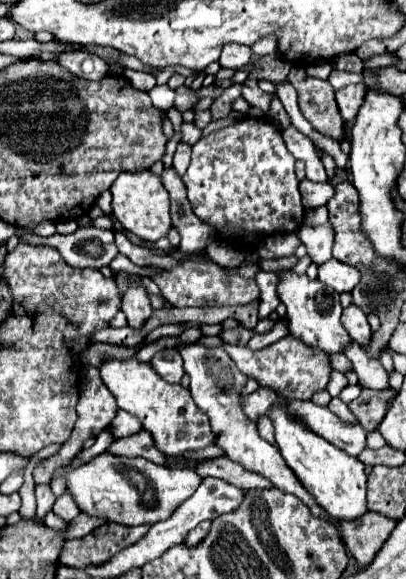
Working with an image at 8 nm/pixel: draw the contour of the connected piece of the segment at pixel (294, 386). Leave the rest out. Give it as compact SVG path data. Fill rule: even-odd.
M290 334L258 352L252 352L242 346L226 344L220 336L202 336L198 344L204 344L208 348L222 348L230 354L230 358L236 362L236 366L258 380L260 386L270 386L272 390L282 390L288 398L300 398L310 400L310 396L318 390L324 390L328 384L328 358L324 354L318 354L316 350L310 350L310 346L298 342L298 338L290 338Z

